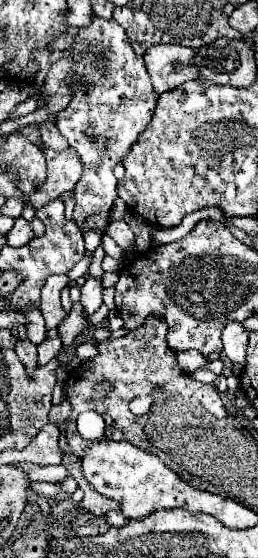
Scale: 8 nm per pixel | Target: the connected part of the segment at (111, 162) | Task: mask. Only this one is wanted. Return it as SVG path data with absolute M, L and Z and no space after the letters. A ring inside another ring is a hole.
M95 16L89 28L71 28L71 34L75 38L71 54L89 52L97 56L95 60L85 58L75 68L73 80L69 80L73 96L59 118L59 132L69 140L71 148L77 150L83 162L81 182L77 182L73 190L76 202L73 222L81 228L81 232L97 230L105 234L109 212L113 200L117 198L117 180L113 176L113 166L127 156L131 146L149 124L159 96L151 86L143 58L133 52L121 24ZM99 58L105 58L109 62L105 66L107 72L91 66L97 64Z

